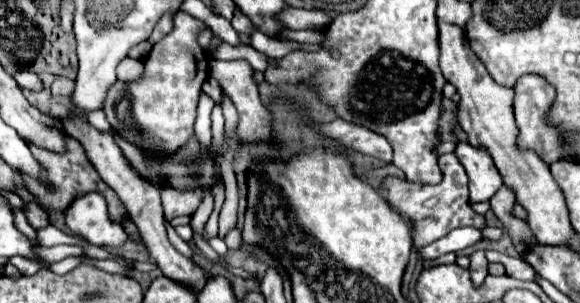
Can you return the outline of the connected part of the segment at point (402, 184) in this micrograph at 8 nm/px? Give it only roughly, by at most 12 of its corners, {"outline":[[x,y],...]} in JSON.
{"outline":[[454,153],[438,159],[442,181],[396,175],[380,191],[430,245],[456,227],[486,227],[470,207],[468,177]]}

